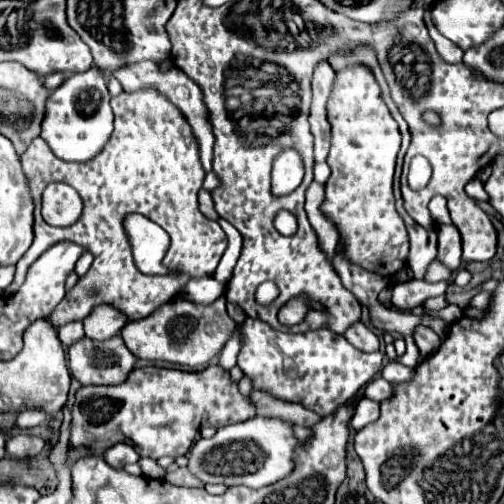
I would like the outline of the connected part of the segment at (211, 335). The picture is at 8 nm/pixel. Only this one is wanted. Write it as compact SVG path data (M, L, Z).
M176 298L174 302L168 302L166 306L160 306L154 310L150 316L144 320L128 322L120 336L128 350L142 360L160 360L160 362L170 362L170 364L180 364L180 366L190 366L190 368L202 368L208 366L208 362L218 356L226 340L232 336L236 322L228 316L224 298L210 306L196 304L186 298Z

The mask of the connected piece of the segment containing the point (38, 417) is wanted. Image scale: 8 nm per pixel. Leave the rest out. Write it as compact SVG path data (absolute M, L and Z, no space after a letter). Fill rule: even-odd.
M38 410L22 412L16 418L16 426L18 428L32 428L32 426L38 426L38 424L44 424L44 422L46 422L46 416L42 412L38 412Z

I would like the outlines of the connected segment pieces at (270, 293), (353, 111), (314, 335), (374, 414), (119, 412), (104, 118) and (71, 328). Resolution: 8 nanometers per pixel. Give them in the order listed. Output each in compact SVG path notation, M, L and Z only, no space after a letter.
M272 281L263 282L256 290L256 301L260 304L270 304L279 295L276 284Z
M352 64L336 70L326 110L332 134L328 154L332 174L326 182L322 210L334 220L340 238L346 242L346 258L382 276L392 276L406 266L408 254L406 226L394 208L392 194L400 130L382 100L372 68L366 64Z
M246 318L242 336L244 342L238 354L238 366L242 374L252 380L252 388L286 402L302 404L320 416L334 412L342 402L350 400L380 372L384 360L382 352L360 352L342 334L330 328L290 334L276 332L260 318Z
M362 398L358 404L356 404L356 412L352 416L352 422L350 426L354 430L360 430L372 422L376 422L380 418L380 404L370 400L370 398Z
M210 364L200 372L176 368L136 368L118 386L82 386L72 406L72 446L88 446L96 454L114 442L130 442L140 456L184 456L202 426L226 426L250 420L254 408L248 396L238 392L238 384L220 366Z
M98 68L72 74L58 86L46 100L46 116L42 120L42 138L50 144L50 150L66 162L92 160L106 144L112 132L112 108L106 80Z
M74 322L74 324L66 324L58 330L58 338L60 342L68 348L70 344L74 344L76 340L80 340L84 336L84 330L82 330L82 322Z

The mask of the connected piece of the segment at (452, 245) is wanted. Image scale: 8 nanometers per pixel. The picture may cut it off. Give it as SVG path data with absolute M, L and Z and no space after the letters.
M450 224L450 226L438 226L438 256L436 260L440 260L448 270L458 270L460 262L462 262L462 244L460 244L460 234L458 230Z

